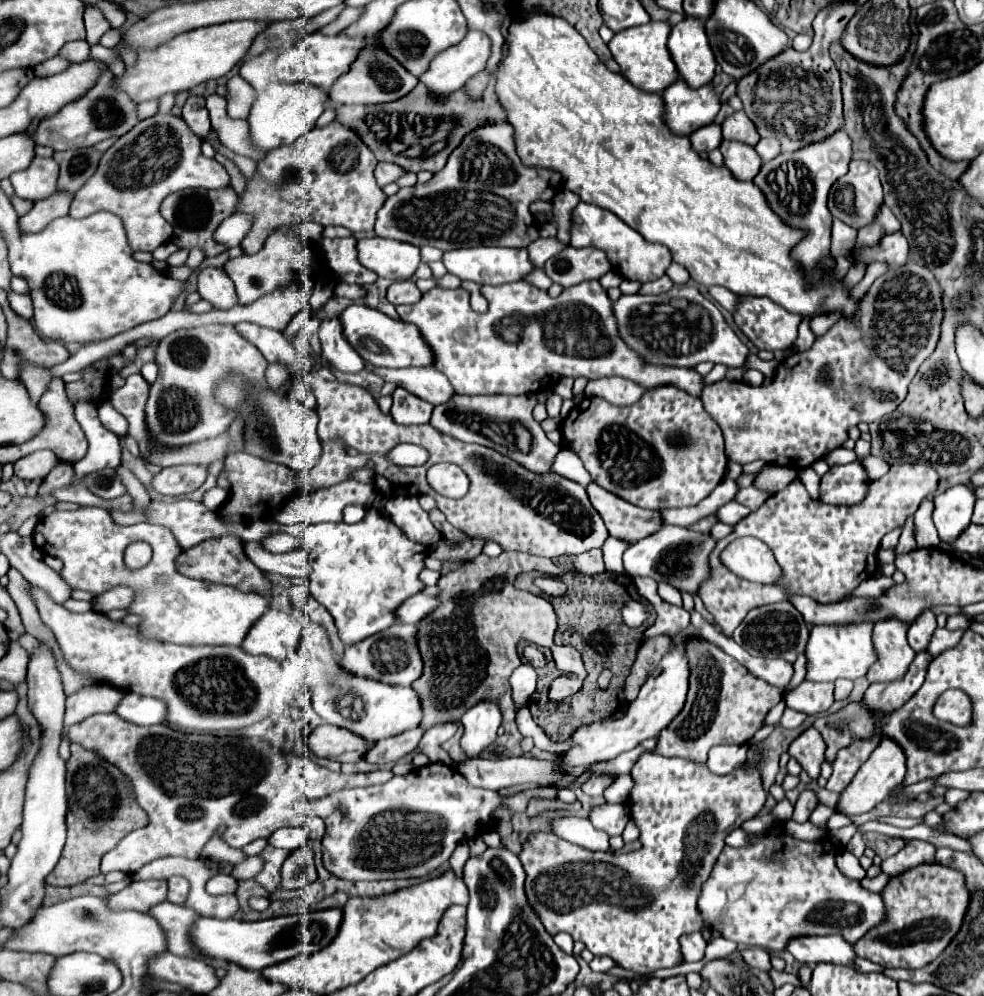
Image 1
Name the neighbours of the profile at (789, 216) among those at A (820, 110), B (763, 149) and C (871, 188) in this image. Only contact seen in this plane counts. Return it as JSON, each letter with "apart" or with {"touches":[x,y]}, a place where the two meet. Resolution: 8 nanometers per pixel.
{"A":{"touches":[812,142]},"B":{"touches":[771,159]},"C":{"touches":[831,187]}}

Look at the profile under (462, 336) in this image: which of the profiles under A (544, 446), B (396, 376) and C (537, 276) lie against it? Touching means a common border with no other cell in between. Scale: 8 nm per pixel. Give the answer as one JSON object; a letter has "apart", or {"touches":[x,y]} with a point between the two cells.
{"A":{"touches":[494,393]},"B":{"touches":[446,377]},"C":{"touches":[534,285]}}

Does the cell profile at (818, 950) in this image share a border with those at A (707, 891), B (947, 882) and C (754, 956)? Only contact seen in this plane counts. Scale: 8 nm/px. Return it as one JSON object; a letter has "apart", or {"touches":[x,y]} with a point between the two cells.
{"A":{"touches":[820,935]},"B":{"touches":[854,950]},"C":"apart"}

